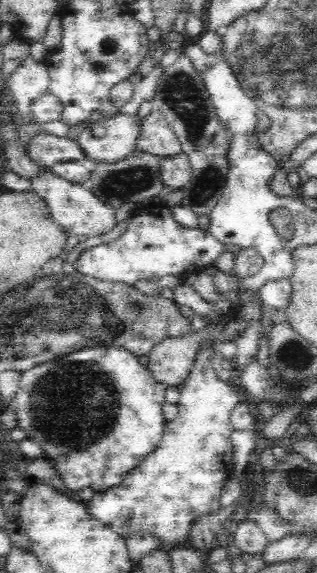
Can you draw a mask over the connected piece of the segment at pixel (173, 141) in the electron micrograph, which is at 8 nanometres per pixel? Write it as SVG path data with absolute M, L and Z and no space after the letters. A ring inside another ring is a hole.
M153 108L151 113L141 121L136 153L151 154L161 159L181 153L178 137L164 115L161 115L156 108Z

